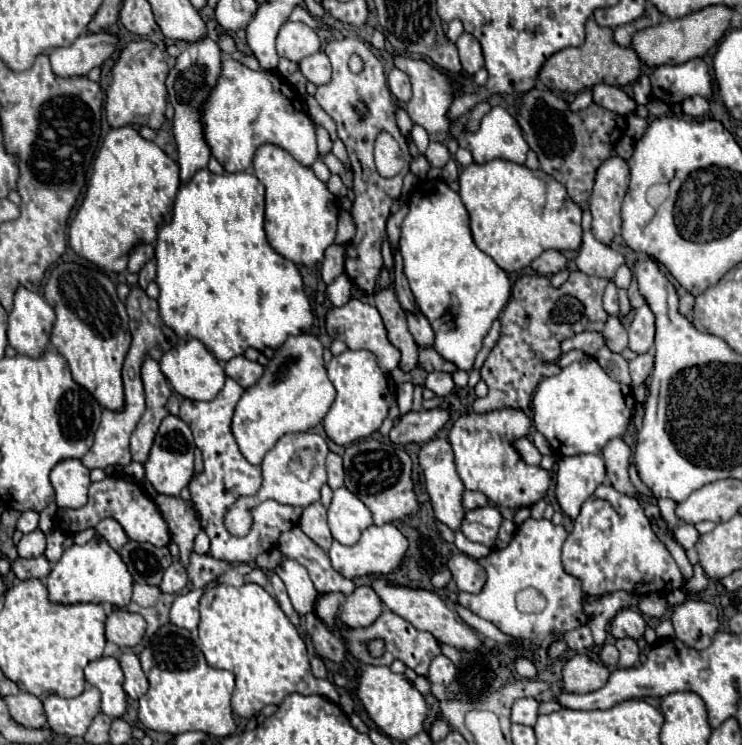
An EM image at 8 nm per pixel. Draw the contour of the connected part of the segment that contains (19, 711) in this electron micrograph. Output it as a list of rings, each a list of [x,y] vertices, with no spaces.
[[[18,693],[18,695],[10,695],[4,697],[10,715],[16,723],[28,727],[28,729],[40,729],[46,725],[44,721],[44,709],[42,709],[42,701],[32,695],[32,693]]]

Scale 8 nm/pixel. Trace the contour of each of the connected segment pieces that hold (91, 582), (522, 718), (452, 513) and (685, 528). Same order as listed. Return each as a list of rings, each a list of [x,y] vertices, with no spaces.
[[[94,535],[86,545],[72,545],[64,551],[62,559],[52,565],[46,587],[52,603],[110,603],[124,607],[130,603],[132,575],[128,573],[120,555],[100,535]]]
[[[518,699],[512,705],[512,723],[534,725],[538,719],[538,701],[536,699]]]
[[[432,439],[432,441],[428,441],[418,453],[418,461],[420,461],[420,467],[422,467],[424,477],[426,477],[426,491],[430,495],[436,519],[442,521],[444,525],[448,525],[452,531],[460,531],[460,525],[462,525],[464,513],[466,513],[466,509],[462,507],[464,483],[460,481],[460,477],[456,473],[450,443],[446,439]]]
[[[682,523],[682,525],[676,529],[676,539],[678,539],[678,543],[680,543],[684,549],[694,547],[694,545],[696,545],[696,541],[698,541],[698,537],[700,537],[700,533],[696,531],[696,527],[694,527],[694,525]]]

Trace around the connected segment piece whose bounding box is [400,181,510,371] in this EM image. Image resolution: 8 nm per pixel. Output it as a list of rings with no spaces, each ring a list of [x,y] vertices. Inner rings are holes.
[[[424,181],[408,199],[410,211],[402,221],[400,235],[400,253],[404,259],[404,275],[414,293],[416,305],[426,315],[434,329],[434,349],[458,369],[470,371],[474,367],[474,357],[482,347],[482,339],[488,333],[494,319],[510,299],[510,281],[508,275],[482,253],[470,233],[468,211],[460,201],[460,195],[452,191],[444,181]]]

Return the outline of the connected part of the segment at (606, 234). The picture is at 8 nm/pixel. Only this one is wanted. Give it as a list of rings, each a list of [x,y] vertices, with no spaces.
[[[614,155],[606,159],[598,173],[594,191],[590,197],[592,213],[592,233],[598,241],[610,243],[616,233],[620,233],[620,207],[624,193],[628,189],[628,163]]]

